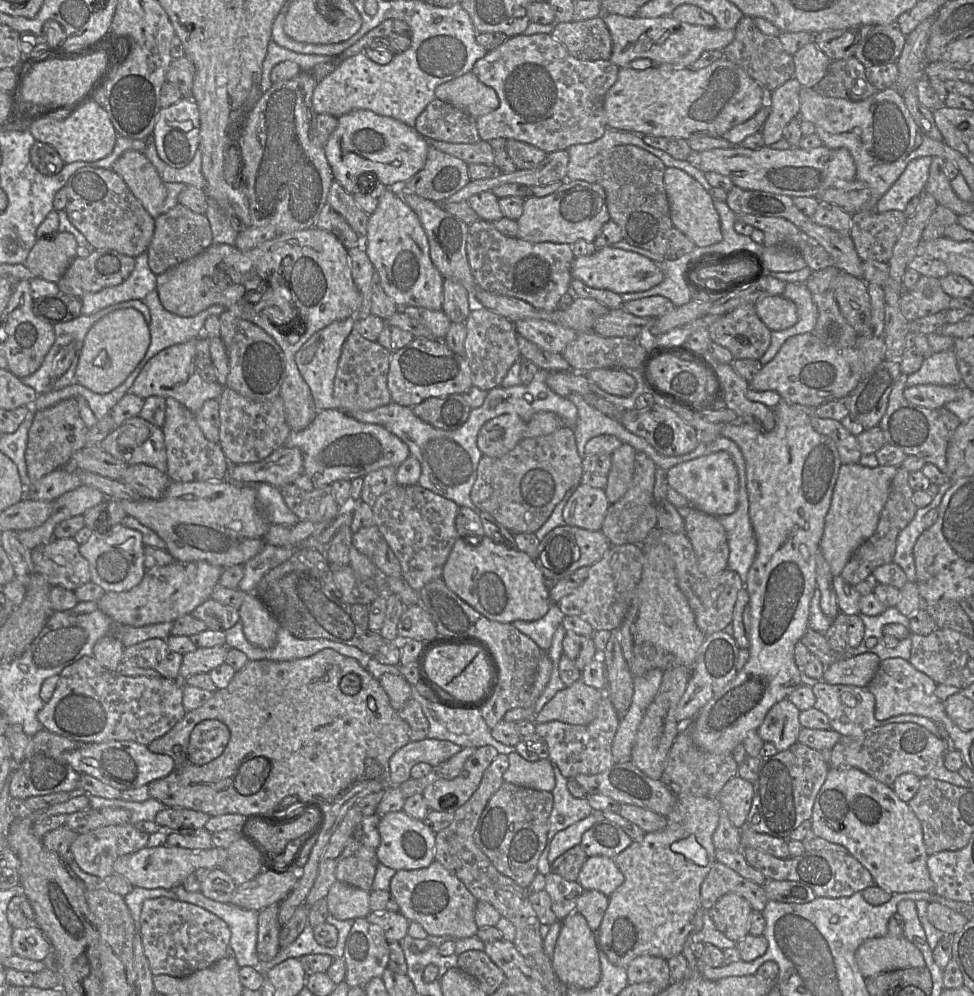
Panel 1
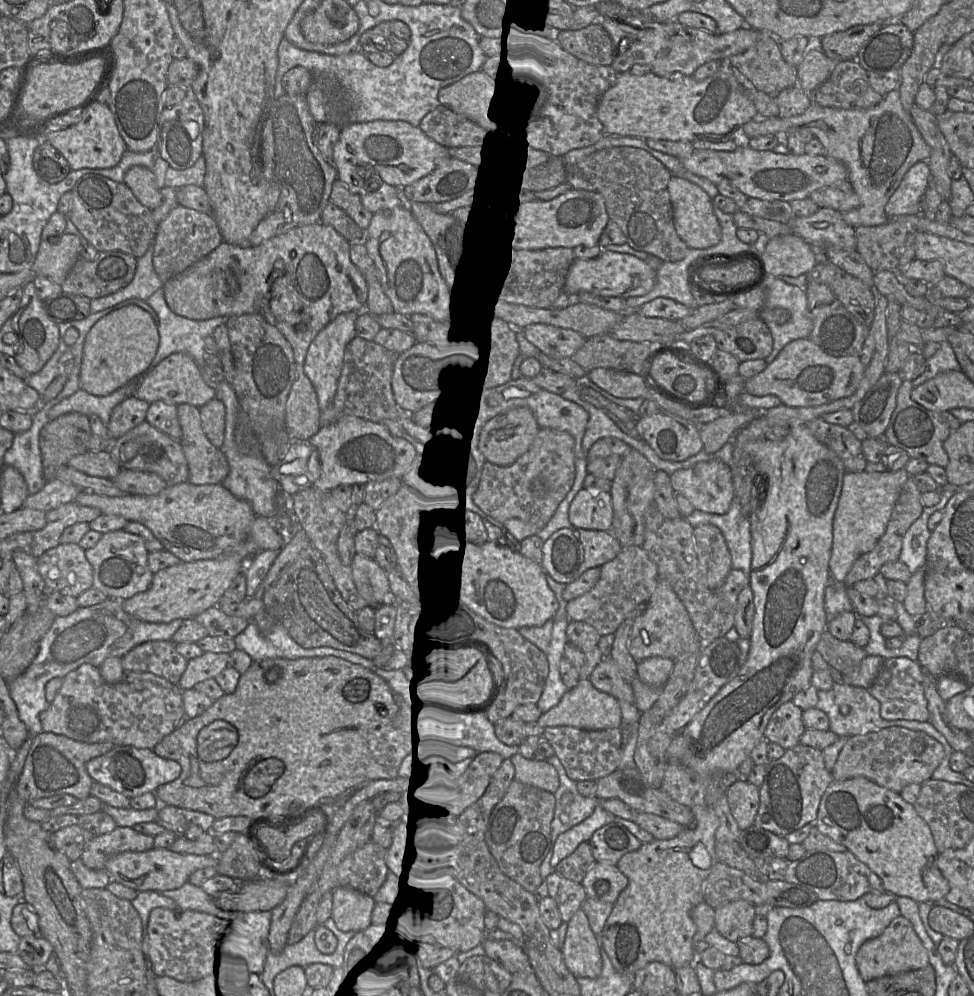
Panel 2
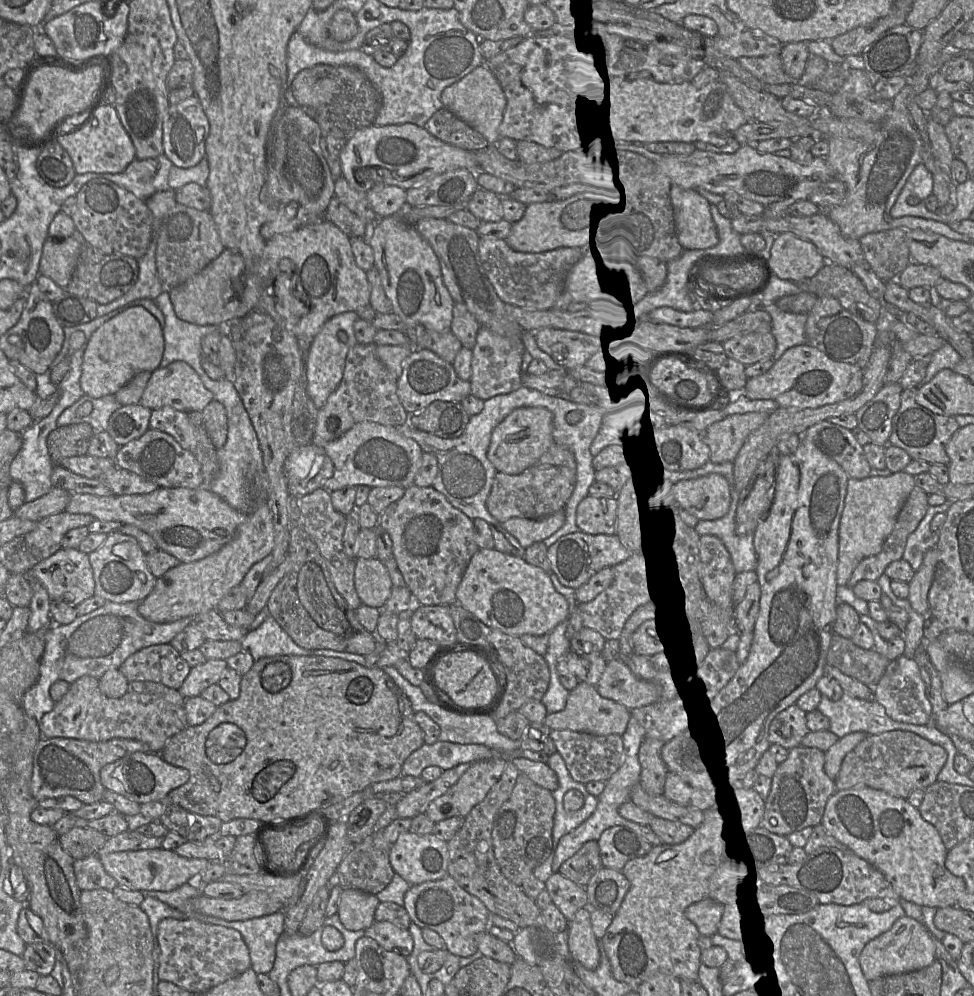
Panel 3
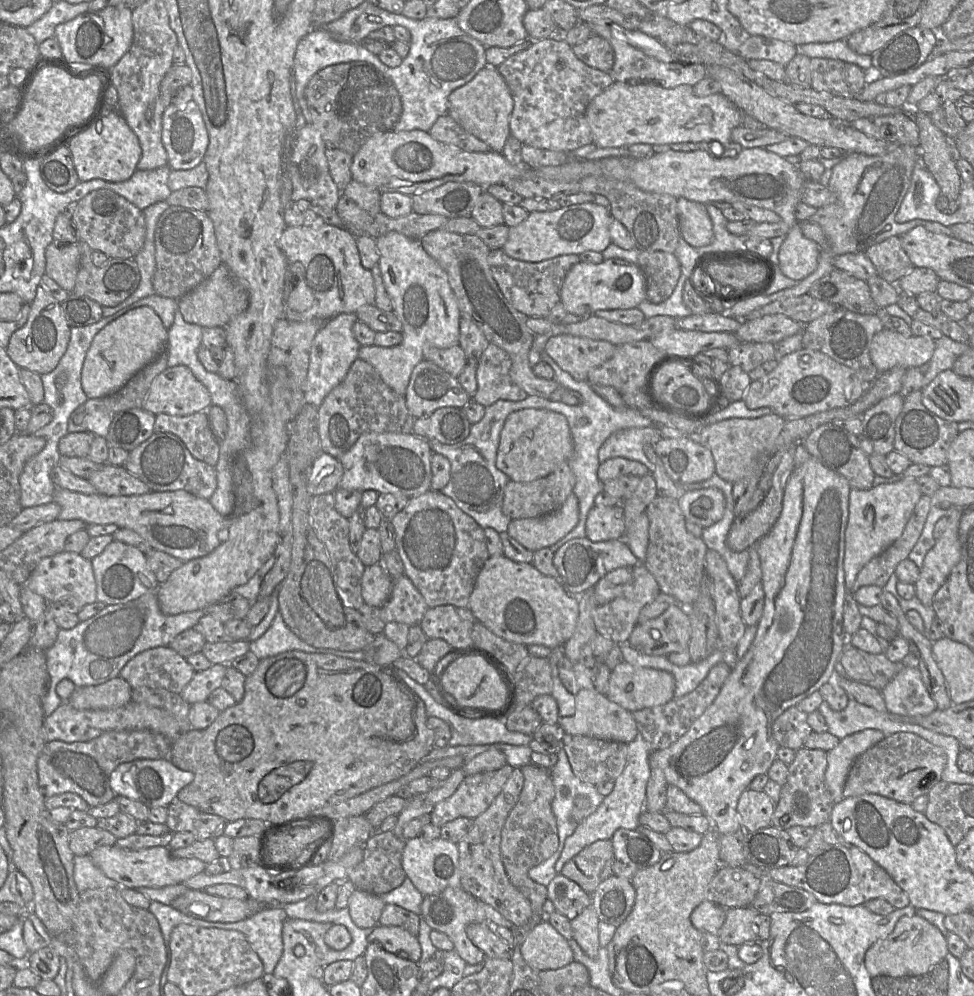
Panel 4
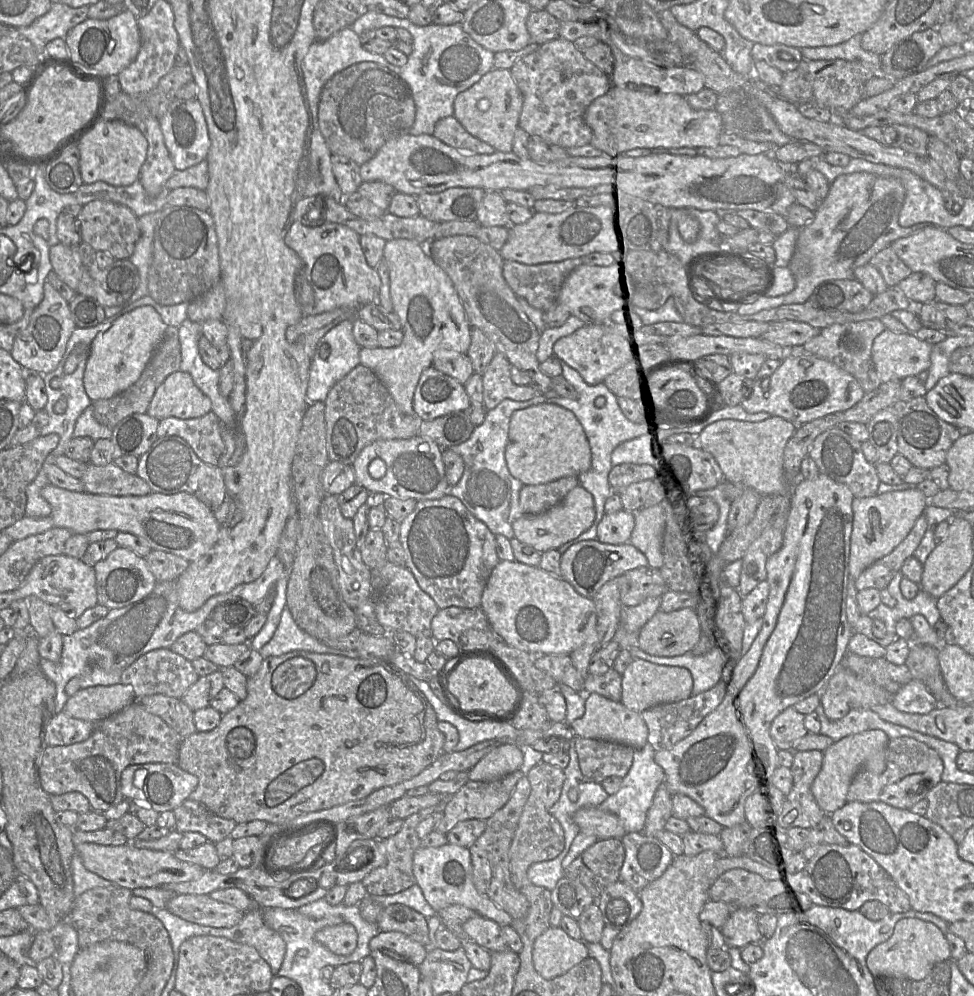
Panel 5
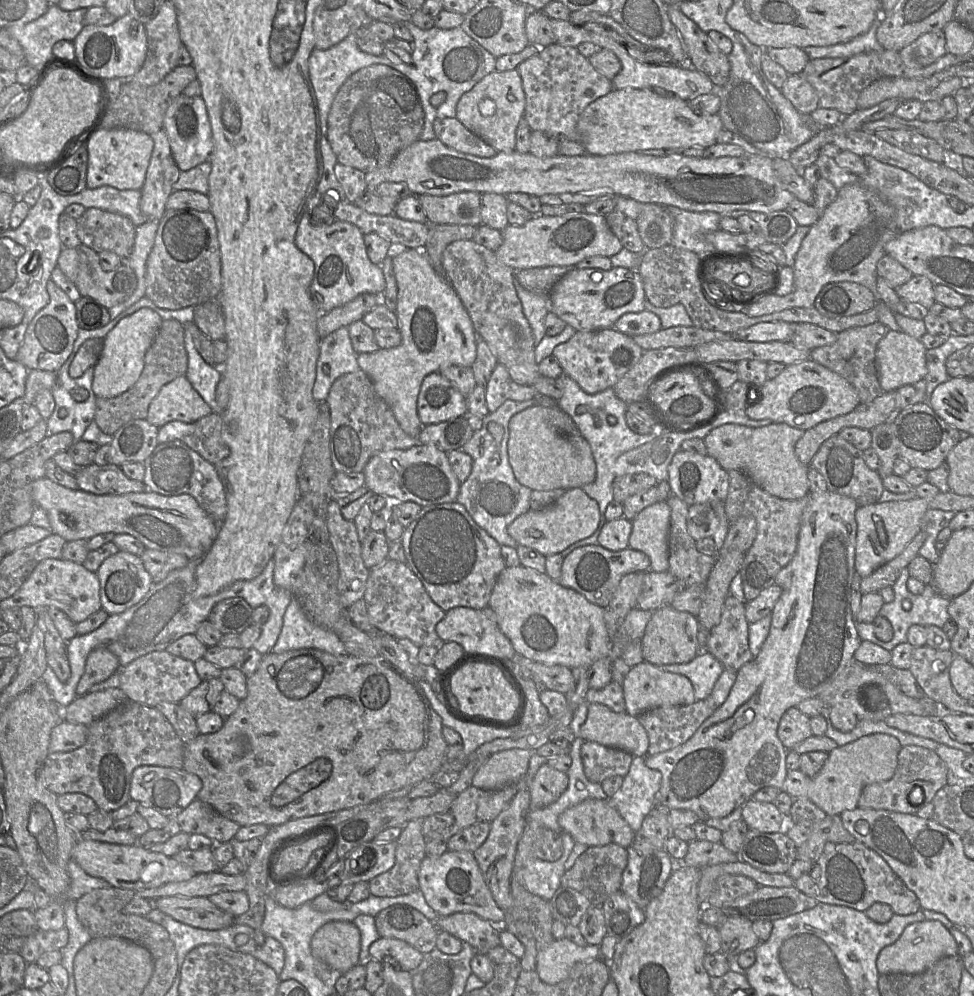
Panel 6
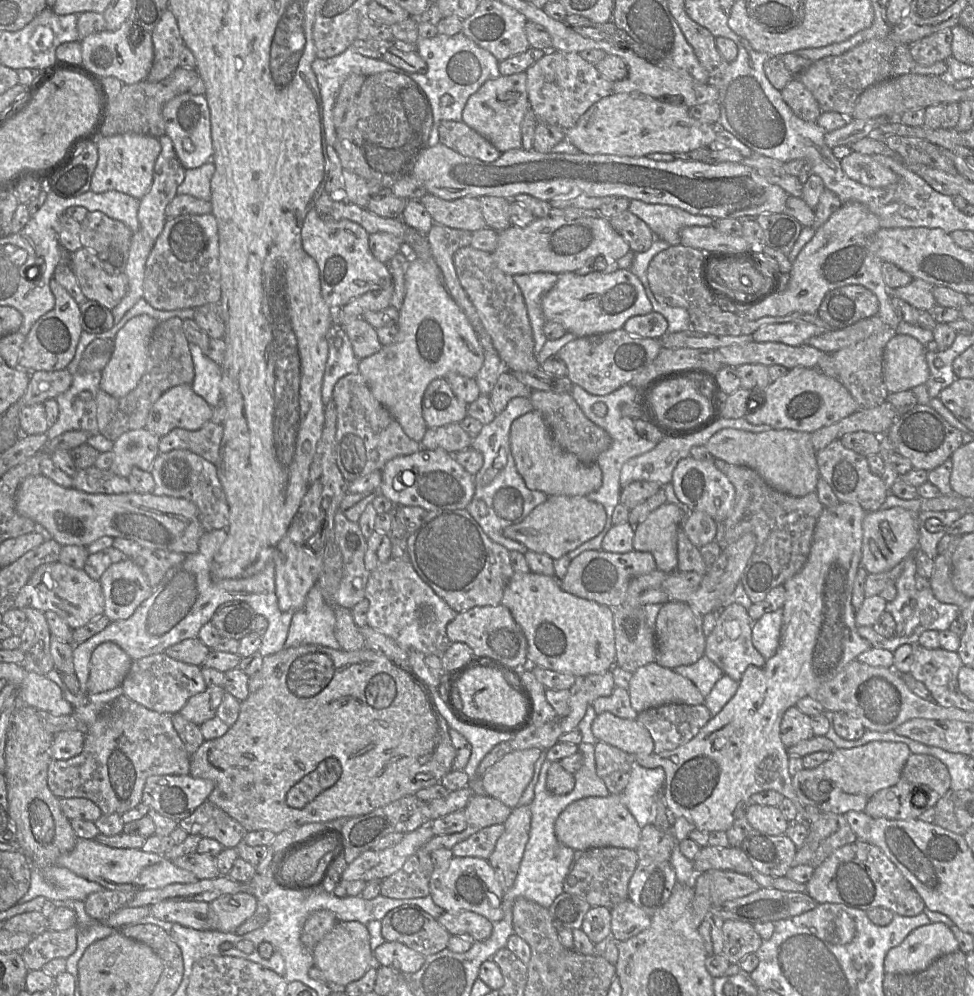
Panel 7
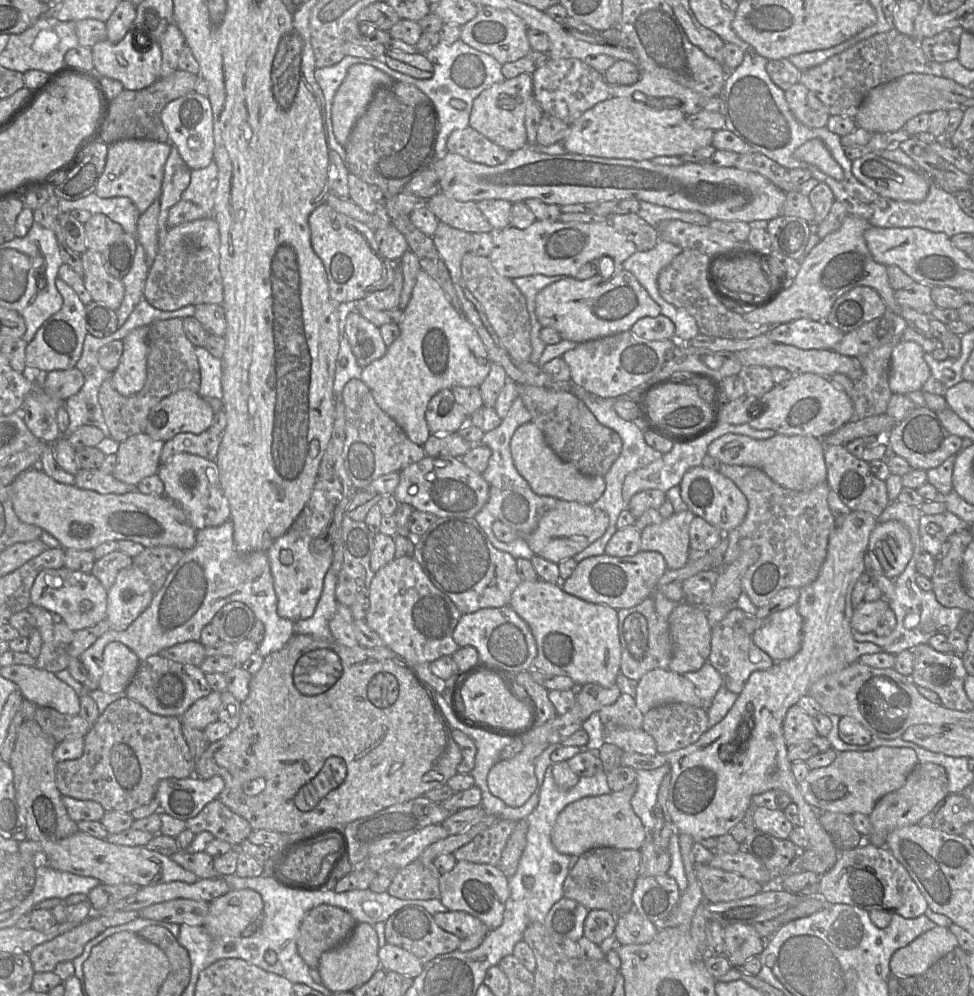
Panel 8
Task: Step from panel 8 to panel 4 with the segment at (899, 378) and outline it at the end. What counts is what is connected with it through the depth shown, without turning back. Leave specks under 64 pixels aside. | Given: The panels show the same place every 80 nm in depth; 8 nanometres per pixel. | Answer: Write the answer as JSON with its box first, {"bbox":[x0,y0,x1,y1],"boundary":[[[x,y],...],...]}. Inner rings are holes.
{"bbox":[870,329,935,373],"boundary":[[[883,329],[872,339],[870,357],[878,372],[883,373],[894,367],[920,367],[930,362],[934,349],[935,340],[931,337],[906,337]]]}

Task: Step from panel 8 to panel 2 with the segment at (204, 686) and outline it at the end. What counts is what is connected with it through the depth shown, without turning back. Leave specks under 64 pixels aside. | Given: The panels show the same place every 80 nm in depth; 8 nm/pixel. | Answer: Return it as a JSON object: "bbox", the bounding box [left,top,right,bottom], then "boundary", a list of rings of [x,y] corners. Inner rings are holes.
{"bbox":[122,640,187,686],"boundary":[[[171,640],[148,641],[123,656],[122,666],[125,672],[150,672],[177,686],[187,661],[177,653]]]}

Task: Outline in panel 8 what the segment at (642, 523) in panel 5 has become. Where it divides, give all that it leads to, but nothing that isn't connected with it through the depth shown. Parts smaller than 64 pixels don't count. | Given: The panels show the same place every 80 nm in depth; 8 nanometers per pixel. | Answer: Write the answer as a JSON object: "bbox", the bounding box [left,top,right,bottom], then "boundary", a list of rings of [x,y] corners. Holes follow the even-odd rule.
{"bbox":[641,510,695,570],"boundary":[[[689,510],[674,512],[661,523],[641,531],[641,551],[657,551],[665,558],[669,570],[684,567],[689,561],[689,529],[695,514]]]}

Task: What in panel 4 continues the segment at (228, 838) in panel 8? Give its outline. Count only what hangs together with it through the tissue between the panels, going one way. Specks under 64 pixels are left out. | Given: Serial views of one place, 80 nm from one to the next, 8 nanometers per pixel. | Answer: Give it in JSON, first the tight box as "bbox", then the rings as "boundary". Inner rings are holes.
{"bbox":[165,799,229,840],"boundary":[[[178,799],[168,807],[168,816],[165,824],[172,832],[191,832],[196,840],[216,838],[223,834],[229,822],[215,814],[202,812]]]}

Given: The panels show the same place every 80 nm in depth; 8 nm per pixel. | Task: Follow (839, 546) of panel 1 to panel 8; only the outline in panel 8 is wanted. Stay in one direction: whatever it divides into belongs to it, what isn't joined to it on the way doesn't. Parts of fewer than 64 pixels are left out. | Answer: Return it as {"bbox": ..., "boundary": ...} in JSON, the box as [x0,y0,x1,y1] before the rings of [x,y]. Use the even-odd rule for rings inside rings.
{"bbox":[867,522,912,580],"boundary":[[[879,522],[869,538],[867,570],[895,580],[905,570],[912,554],[910,534],[902,523]]]}

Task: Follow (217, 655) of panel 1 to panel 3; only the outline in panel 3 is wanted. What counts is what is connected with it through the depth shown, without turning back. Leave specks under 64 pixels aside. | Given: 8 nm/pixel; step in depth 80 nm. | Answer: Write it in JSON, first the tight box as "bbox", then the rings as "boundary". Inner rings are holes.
{"bbox":[178,659,228,698],"boundary":[[[207,659],[205,663],[191,667],[191,670],[178,689],[184,698],[200,696],[202,691],[218,683],[224,670],[228,668],[226,660]]]}

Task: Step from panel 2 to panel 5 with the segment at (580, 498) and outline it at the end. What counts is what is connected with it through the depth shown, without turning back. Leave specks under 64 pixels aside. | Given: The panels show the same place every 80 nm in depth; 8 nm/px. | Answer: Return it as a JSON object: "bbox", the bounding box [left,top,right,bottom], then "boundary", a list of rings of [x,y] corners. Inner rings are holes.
{"bbox":[596,509,634,544],"boundary":[[[621,509],[604,515],[597,526],[596,540],[607,544],[628,543],[634,527],[634,513]]]}

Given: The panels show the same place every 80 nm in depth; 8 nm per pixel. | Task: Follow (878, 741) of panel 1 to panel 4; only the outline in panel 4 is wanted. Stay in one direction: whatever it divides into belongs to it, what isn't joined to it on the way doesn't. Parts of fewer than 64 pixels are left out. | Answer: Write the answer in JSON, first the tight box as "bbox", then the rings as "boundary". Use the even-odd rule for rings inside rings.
{"bbox":[843,732,947,805],"boundary":[[[897,732],[885,737],[854,761],[843,788],[843,797],[877,794],[912,805],[917,797],[927,795],[941,780],[946,763],[947,756],[942,748],[916,734]]]}

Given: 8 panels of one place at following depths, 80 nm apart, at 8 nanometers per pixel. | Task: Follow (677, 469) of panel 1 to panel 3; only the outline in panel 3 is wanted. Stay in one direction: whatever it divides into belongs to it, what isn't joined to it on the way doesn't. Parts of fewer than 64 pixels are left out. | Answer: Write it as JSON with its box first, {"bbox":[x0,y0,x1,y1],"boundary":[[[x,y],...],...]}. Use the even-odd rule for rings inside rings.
{"bbox":[675,473,730,521],"boundary":[[[718,473],[678,482],[675,492],[679,507],[686,509],[698,521],[722,518],[729,510],[730,483]]]}

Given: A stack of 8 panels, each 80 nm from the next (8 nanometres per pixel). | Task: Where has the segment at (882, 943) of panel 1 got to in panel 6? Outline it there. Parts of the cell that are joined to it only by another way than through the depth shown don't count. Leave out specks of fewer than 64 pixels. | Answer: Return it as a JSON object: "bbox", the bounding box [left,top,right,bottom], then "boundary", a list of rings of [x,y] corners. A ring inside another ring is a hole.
{"bbox":[876,920,958,975],"boundary":[[[924,920],[906,926],[896,942],[884,947],[876,960],[880,975],[890,973],[918,974],[945,956],[958,954],[957,943],[949,929],[937,920]]]}

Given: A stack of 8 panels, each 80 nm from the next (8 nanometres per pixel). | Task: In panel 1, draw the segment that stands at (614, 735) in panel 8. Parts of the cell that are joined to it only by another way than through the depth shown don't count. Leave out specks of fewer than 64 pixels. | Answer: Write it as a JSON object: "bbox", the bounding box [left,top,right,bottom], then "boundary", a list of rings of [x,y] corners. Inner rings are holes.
{"bbox":[534,679,605,725],"boundary":[[[582,679],[558,691],[534,716],[535,723],[561,721],[587,725],[595,719],[605,692],[587,685]]]}

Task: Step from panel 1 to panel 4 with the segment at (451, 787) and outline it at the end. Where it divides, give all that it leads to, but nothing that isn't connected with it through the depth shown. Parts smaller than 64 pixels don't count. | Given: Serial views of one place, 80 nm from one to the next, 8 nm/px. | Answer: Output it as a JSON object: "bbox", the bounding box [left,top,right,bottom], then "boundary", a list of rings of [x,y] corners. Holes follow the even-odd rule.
{"bbox":[429,763,513,828],"boundary":[[[507,763],[498,770],[465,776],[450,797],[434,806],[429,814],[431,823],[440,828],[459,817],[476,818],[501,792],[513,769]]]}

